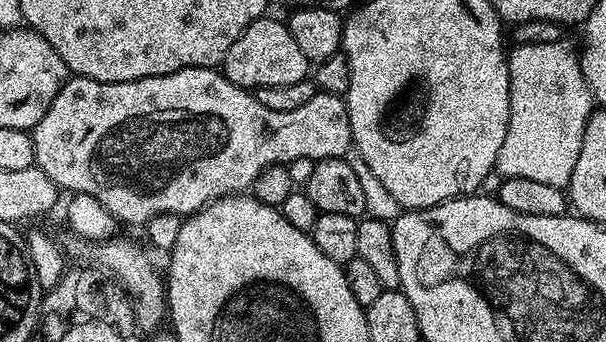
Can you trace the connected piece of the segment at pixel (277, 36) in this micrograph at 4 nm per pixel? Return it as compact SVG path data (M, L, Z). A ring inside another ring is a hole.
M264 16L249 24L221 63L222 73L227 75L230 82L248 92L257 91L262 86L297 84L308 77L307 69L307 57L301 48L297 48L297 40L293 40L282 21L278 22L271 16Z

